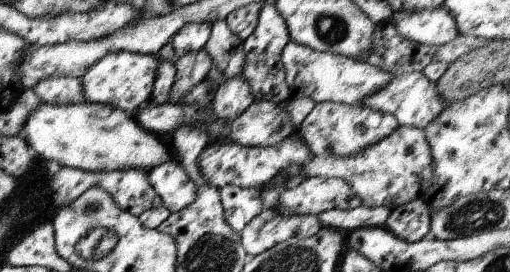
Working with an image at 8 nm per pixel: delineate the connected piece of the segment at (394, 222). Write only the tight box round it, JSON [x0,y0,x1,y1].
[385,200,431,242]

